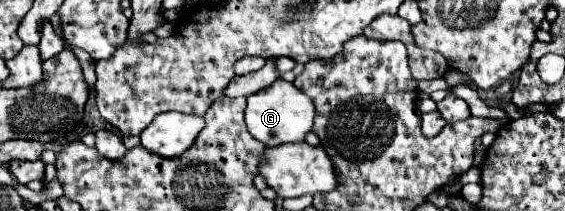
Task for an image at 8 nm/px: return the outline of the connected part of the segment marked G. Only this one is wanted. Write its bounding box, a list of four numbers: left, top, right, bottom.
[246,79,314,147]

